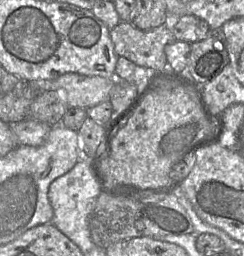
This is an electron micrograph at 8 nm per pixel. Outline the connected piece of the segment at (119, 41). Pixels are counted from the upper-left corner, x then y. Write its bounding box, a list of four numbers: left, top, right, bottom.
[110,21,175,70]

